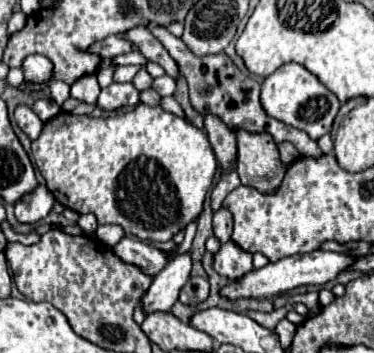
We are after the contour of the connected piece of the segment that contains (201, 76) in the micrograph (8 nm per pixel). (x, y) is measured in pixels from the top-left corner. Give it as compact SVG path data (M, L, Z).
M148 24L148 30L164 44L168 54L178 62L180 70L184 72L184 76L188 80L188 90L190 90L190 104L196 112L200 112L202 116L212 114L212 116L220 118L234 132L236 130L246 130L246 132L252 132L252 134L268 132L274 138L276 144L292 142L302 156L312 156L312 158L322 156L322 150L318 148L318 144L306 132L300 132L298 128L286 126L284 122L278 122L276 118L270 118L264 112L264 108L260 104L260 84L250 80L248 76L244 76L224 52L198 58L186 48L186 44L180 38L172 36L168 32L168 28L164 28L160 24Z

